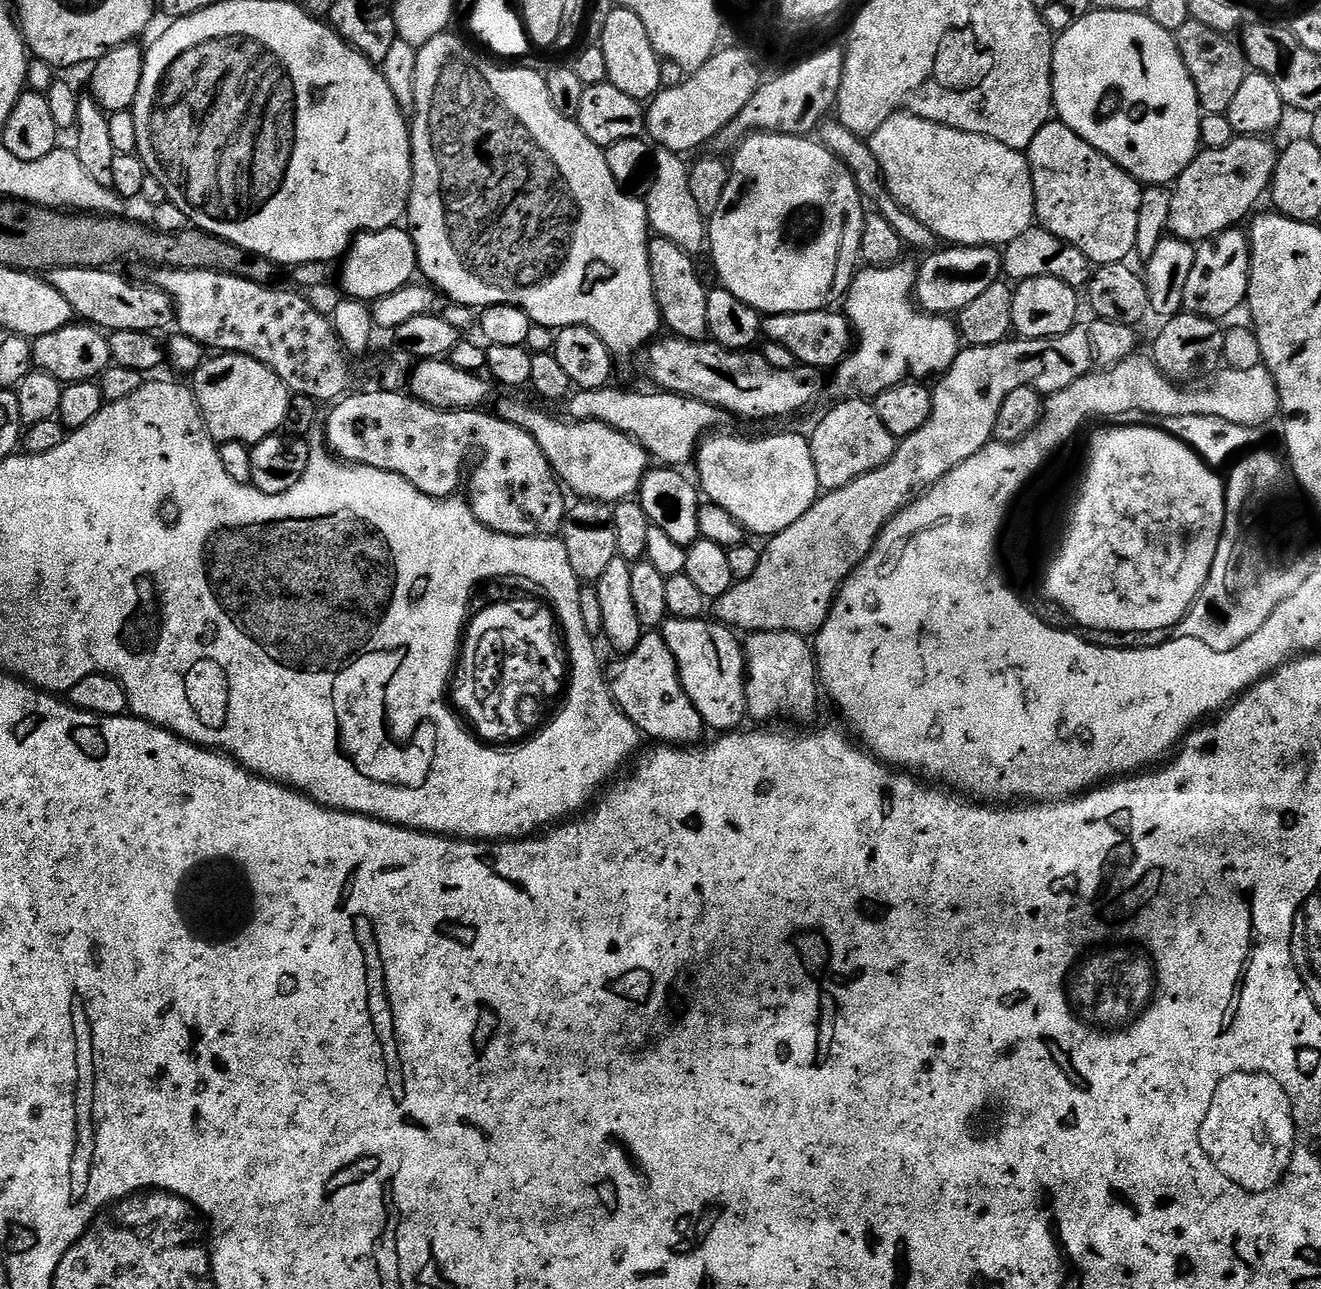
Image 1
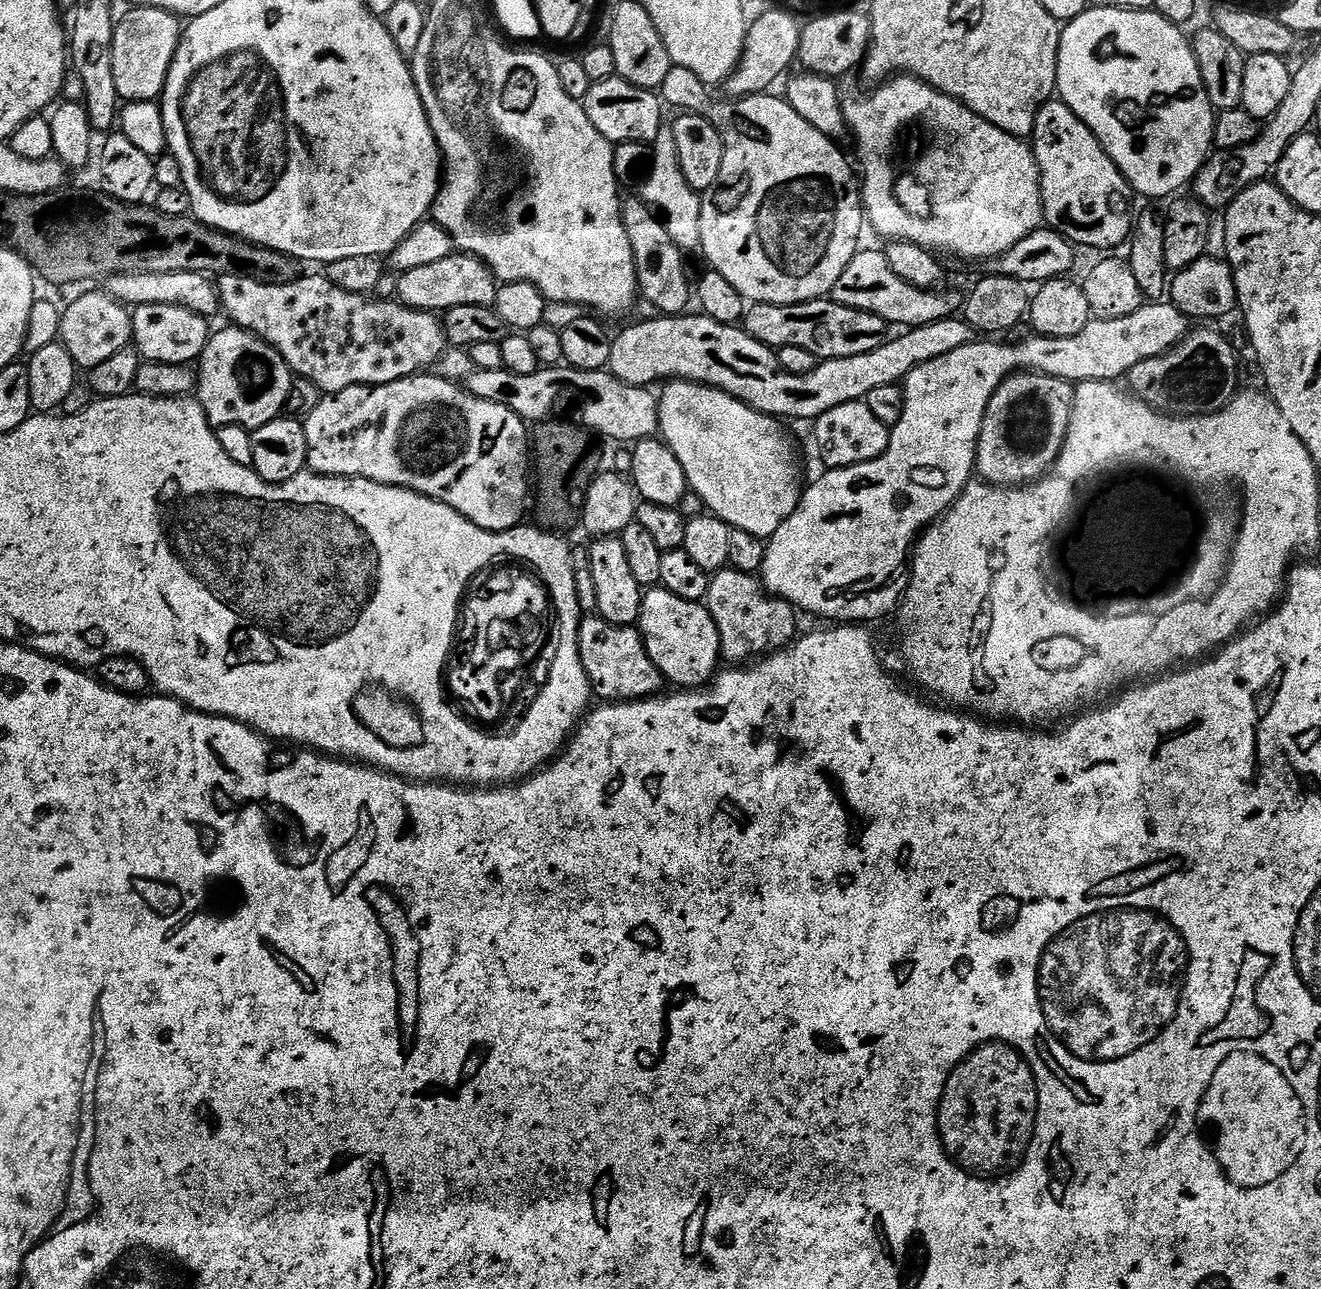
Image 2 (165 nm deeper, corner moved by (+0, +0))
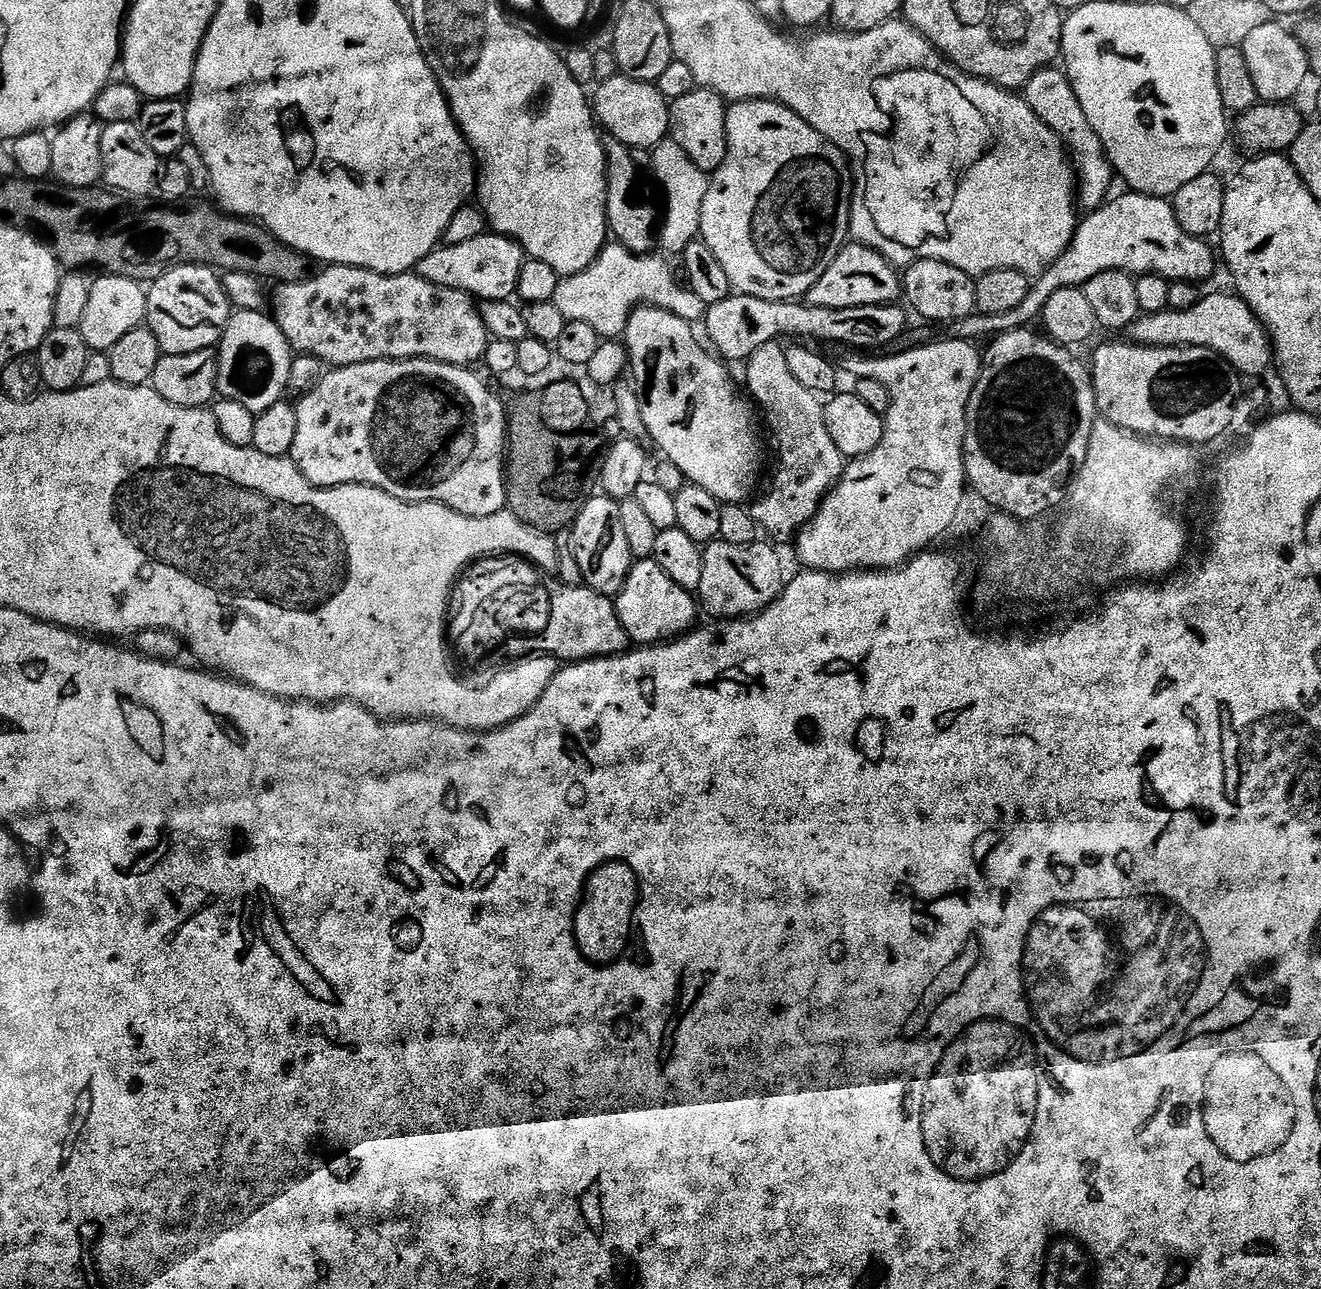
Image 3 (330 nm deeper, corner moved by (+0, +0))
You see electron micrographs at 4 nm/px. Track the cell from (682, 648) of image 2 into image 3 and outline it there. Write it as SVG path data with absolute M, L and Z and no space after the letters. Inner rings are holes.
M640 558L633 563L628 581L614 598L614 603L629 641L640 646L659 644L669 637L675 638L697 623L698 604L693 593L678 586L678 582L674 582L654 558Z

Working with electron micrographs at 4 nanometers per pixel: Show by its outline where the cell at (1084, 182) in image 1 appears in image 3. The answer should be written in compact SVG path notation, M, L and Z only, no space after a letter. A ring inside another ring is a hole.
M1039 68L1024 83L1022 95L1030 110L1034 110L1040 121L1050 126L1050 130L1054 130L1054 134L1058 134L1058 138L1064 143L1074 165L1074 192L1078 197L1079 207L1084 210L1095 210L1109 199L1108 191L1112 188L1112 180L1114 181L1114 169L1104 152L1098 134L1094 134L1094 126L1090 126L1086 118L1086 110L1082 110L1082 102L1078 102L1078 94L1068 81L1067 71L1057 68Z

